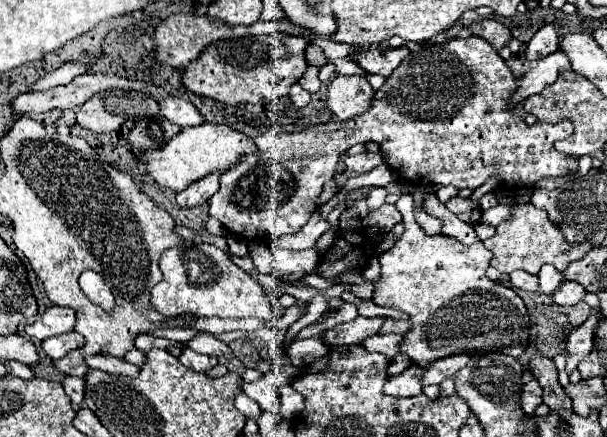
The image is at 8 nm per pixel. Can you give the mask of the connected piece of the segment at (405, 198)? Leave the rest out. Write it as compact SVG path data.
M404 193L404 195L398 199L396 209L398 209L398 211L402 213L402 217L404 217L404 227L420 227L420 225L416 223L416 219L414 219L414 199L412 199L412 195Z

